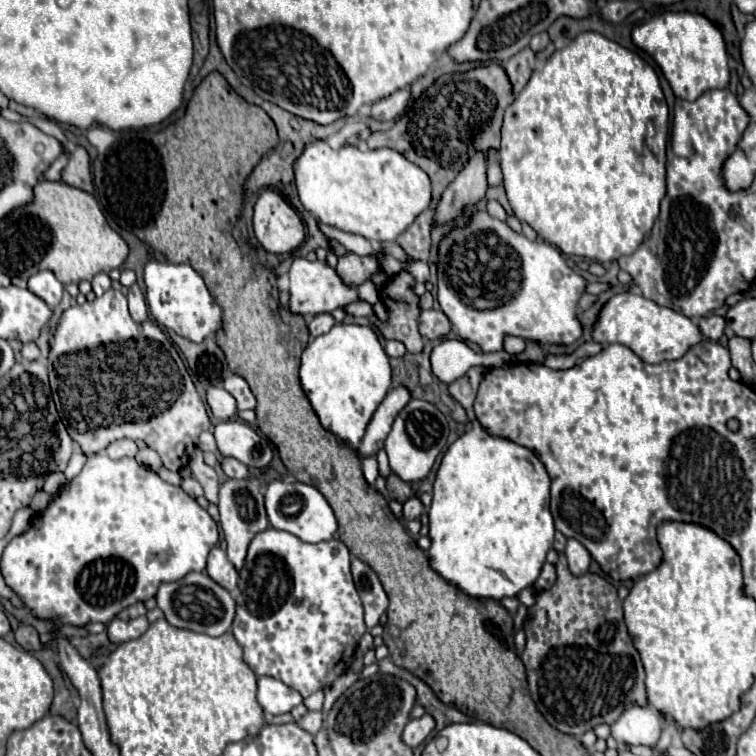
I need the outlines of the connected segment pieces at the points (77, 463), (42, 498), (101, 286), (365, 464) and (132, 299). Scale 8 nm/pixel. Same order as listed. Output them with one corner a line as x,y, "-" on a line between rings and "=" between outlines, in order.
76,448
74,452
72,452
72,458
70,458
70,462
68,462
68,466
66,466
66,470
64,470
64,474
66,474
66,478
68,480
72,480
80,470
82,470
82,466
86,464
86,456
84,456
84,452
80,450
80,448
=
36,492
34,494
34,498
32,498
32,502
30,502
30,508
34,510
34,512
40,512
40,510
44,510
48,504
50,504
50,500
52,500
52,494
46,494
46,492
=
104,272
102,274
96,274
94,280
92,280
92,290
96,292
96,296
104,294
108,288
110,288
110,276
104,274
=
374,456
362,460
362,472
364,472
364,480
366,480
370,486
374,486
374,480
378,478
378,462
376,462
=
138,284
130,286
130,292
128,292
128,308
130,308
130,316
132,316
136,322
148,320
148,310
146,310
144,294
140,292

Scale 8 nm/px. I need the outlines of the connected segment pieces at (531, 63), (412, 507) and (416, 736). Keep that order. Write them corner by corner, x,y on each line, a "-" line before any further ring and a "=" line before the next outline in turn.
530,48
520,50
520,54
514,54
512,58
508,58
508,62
504,62
504,70
508,74
508,80
512,84
512,94
520,94
520,90
526,86
530,74
536,68
536,58
534,52
=
416,496
410,498
410,500
406,500
404,506
402,506
404,520
416,520
416,518
420,518
422,512
424,512
424,506
422,506
422,502
=
424,714
422,718
416,718
416,720
410,720
402,732
402,742
410,748
416,748
420,742
426,740
426,736
434,730
434,720
432,716

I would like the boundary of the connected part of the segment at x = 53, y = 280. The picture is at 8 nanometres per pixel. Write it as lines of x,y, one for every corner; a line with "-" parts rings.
44,270
44,272
38,272
32,278
28,278
28,290
32,294
36,294
38,298
42,298
50,308
54,308
62,300
64,286
58,282
58,278
52,272

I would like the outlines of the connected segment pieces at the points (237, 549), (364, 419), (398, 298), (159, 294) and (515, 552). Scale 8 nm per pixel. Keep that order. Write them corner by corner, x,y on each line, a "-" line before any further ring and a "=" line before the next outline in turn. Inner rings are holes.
228,480
220,486
220,502
218,502
218,510
220,510
220,526
226,538
226,552
230,562
234,564
236,570
242,568
244,558
246,558
246,550
250,540
268,528
268,518
266,518
266,510
264,510
264,496
258,490
256,482
252,480
=
336,324
328,334
314,338
302,352
300,384
320,424
338,440
344,440
346,446
358,448
372,414
390,390
390,360
372,328
=
400,270
382,286
382,304
388,310
388,320
376,320
376,330
386,340
400,340
410,354
422,352
422,338
416,326
420,314
420,296
414,292
414,276
=
152,260
144,268
144,284
150,316
160,326
174,330
192,342
202,342
206,336
214,336
220,328
220,306
210,296
202,276
190,264
160,264
=
476,422
472,430
462,434
444,454
436,480
432,506
428,510
432,540
428,548
430,566
450,584
472,598
516,598
524,588
530,588
542,570
548,550
554,542
554,520
550,514
550,478
540,466
532,450
492,438
480,430

